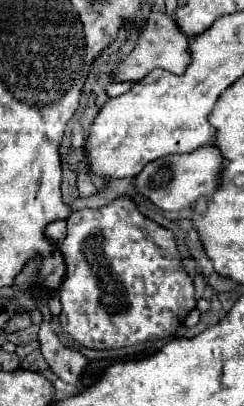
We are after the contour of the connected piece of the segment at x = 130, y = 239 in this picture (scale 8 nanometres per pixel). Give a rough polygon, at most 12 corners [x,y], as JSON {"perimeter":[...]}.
{"perimeter":[[127,197],[59,245],[61,327],[91,349],[195,309],[173,233]]}

